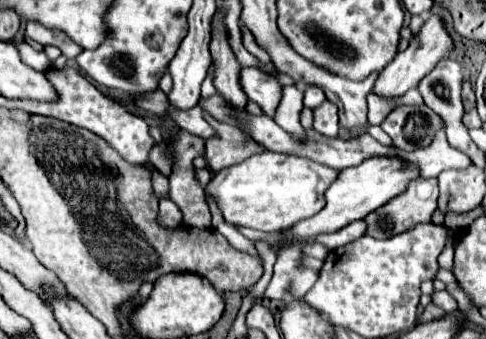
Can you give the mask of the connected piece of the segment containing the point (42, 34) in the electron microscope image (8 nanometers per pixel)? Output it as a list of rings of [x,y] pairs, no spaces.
[[[28,21],[26,35],[42,45],[56,45],[67,59],[74,59],[83,50],[74,41],[70,41],[70,37],[66,37],[66,33],[58,33],[58,29],[46,29],[44,25],[38,25],[36,21]]]

